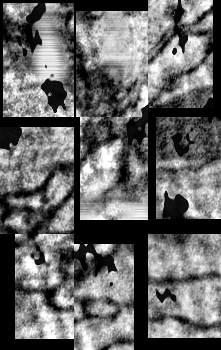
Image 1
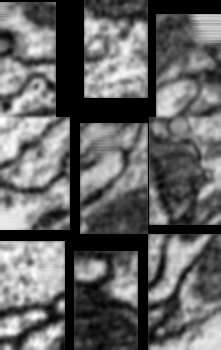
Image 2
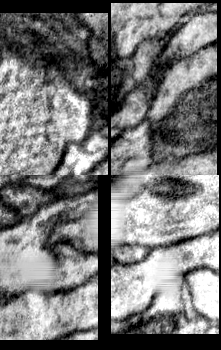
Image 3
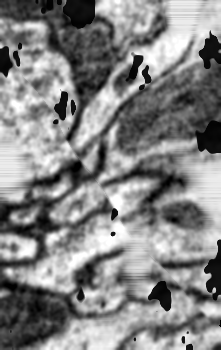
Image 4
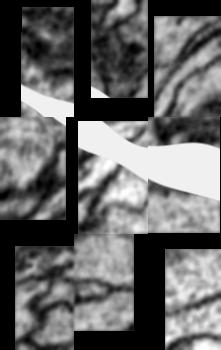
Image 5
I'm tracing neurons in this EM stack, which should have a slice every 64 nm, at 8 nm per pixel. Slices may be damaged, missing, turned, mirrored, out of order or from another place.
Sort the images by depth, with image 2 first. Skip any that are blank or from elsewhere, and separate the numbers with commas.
2, 4, 1, 3, 5

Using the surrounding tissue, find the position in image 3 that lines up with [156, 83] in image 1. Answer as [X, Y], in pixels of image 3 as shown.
[177, 65]

